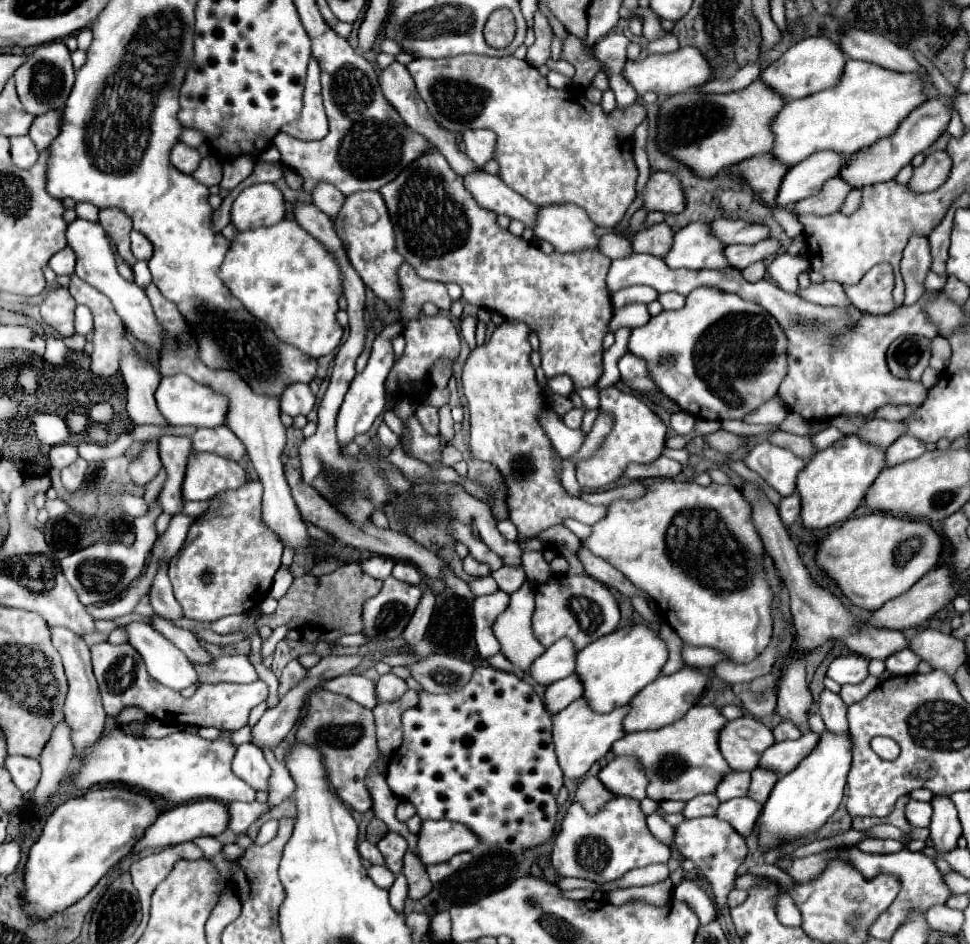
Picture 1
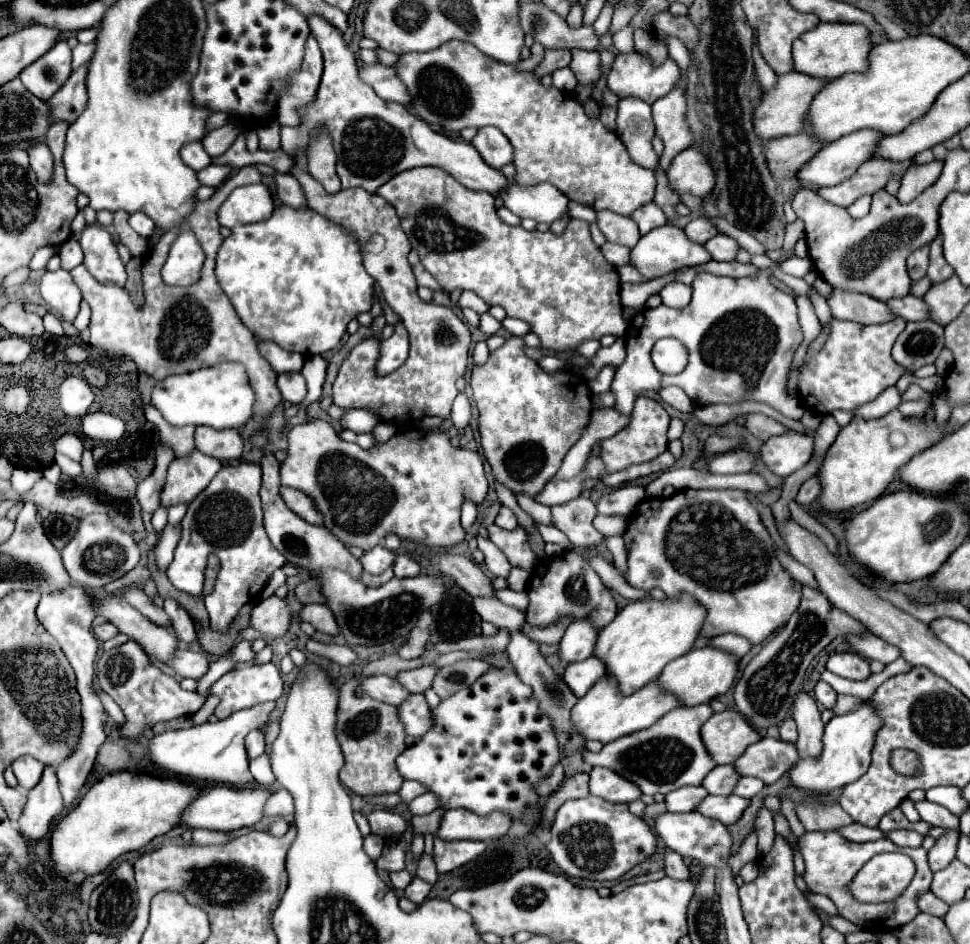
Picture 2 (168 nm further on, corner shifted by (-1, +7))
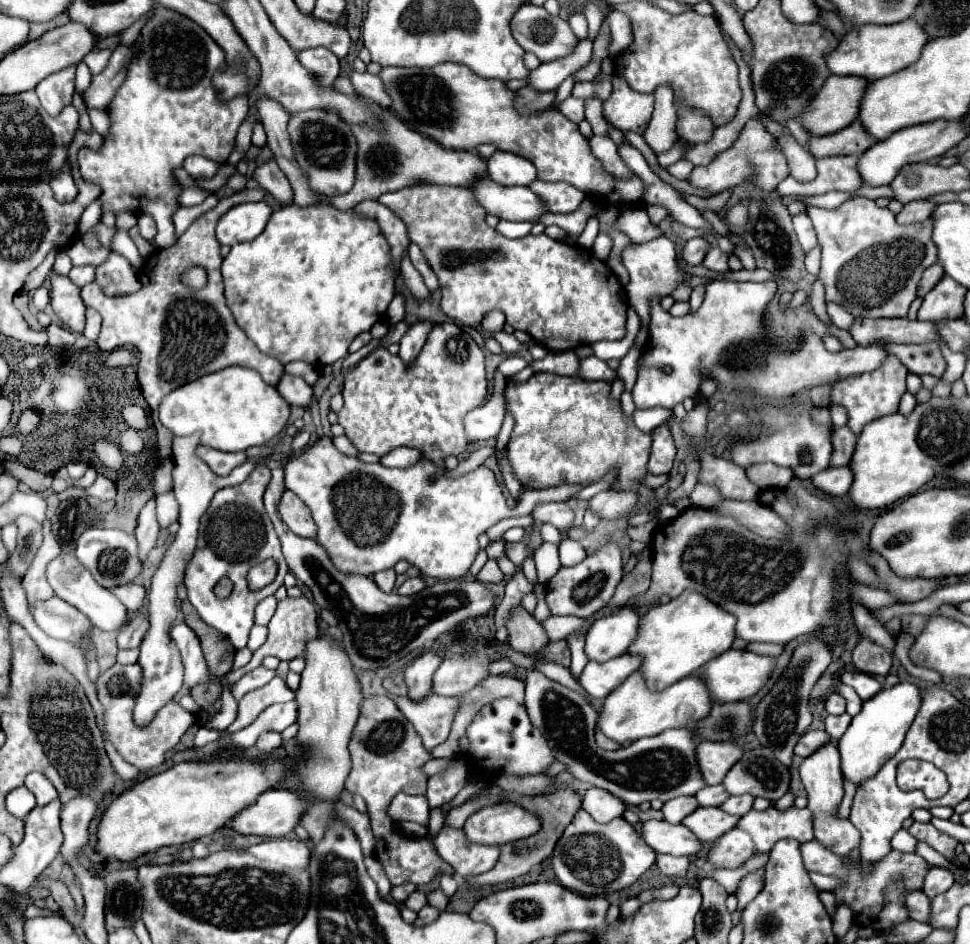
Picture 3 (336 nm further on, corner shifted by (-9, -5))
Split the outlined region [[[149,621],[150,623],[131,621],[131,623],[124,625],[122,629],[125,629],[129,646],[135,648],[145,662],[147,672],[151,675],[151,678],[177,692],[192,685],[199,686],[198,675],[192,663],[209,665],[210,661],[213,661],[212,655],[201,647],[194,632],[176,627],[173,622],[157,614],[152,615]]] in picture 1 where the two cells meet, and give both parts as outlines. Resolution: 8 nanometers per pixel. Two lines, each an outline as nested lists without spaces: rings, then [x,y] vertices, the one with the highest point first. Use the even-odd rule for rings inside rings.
[[[157,614],[152,615],[149,618],[151,627],[155,631],[161,633],[163,637],[166,637],[168,641],[171,641],[173,645],[183,651],[185,656],[188,657],[192,663],[200,663],[201,665],[209,665],[210,661],[213,661],[212,655],[208,653],[199,644],[199,639],[194,632],[188,631],[184,628],[179,628],[173,625],[173,622],[164,619],[164,617]]]
[[[131,621],[131,623],[124,625],[122,629],[125,629],[127,643],[138,651],[139,656],[145,662],[147,672],[155,681],[177,692],[192,685],[200,685],[197,672],[195,672],[195,668],[192,666],[192,661],[189,661],[185,653],[180,651],[171,641],[168,641],[161,633],[155,631],[151,624],[144,621]]]

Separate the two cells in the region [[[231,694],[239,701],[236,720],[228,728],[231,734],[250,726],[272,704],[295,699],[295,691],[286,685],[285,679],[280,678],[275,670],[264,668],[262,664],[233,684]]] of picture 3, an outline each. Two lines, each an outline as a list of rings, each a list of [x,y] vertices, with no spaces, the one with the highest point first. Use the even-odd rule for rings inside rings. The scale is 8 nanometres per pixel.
[[[261,664],[252,672],[244,674],[236,684],[233,684],[231,694],[235,700],[239,701],[248,692],[268,684],[275,676],[277,676],[275,670],[268,670],[268,668],[264,668]]]
[[[277,675],[268,684],[248,692],[239,700],[236,720],[230,724],[228,731],[235,734],[254,723],[259,714],[272,704],[291,702],[294,699],[295,691],[286,685],[285,679]]]

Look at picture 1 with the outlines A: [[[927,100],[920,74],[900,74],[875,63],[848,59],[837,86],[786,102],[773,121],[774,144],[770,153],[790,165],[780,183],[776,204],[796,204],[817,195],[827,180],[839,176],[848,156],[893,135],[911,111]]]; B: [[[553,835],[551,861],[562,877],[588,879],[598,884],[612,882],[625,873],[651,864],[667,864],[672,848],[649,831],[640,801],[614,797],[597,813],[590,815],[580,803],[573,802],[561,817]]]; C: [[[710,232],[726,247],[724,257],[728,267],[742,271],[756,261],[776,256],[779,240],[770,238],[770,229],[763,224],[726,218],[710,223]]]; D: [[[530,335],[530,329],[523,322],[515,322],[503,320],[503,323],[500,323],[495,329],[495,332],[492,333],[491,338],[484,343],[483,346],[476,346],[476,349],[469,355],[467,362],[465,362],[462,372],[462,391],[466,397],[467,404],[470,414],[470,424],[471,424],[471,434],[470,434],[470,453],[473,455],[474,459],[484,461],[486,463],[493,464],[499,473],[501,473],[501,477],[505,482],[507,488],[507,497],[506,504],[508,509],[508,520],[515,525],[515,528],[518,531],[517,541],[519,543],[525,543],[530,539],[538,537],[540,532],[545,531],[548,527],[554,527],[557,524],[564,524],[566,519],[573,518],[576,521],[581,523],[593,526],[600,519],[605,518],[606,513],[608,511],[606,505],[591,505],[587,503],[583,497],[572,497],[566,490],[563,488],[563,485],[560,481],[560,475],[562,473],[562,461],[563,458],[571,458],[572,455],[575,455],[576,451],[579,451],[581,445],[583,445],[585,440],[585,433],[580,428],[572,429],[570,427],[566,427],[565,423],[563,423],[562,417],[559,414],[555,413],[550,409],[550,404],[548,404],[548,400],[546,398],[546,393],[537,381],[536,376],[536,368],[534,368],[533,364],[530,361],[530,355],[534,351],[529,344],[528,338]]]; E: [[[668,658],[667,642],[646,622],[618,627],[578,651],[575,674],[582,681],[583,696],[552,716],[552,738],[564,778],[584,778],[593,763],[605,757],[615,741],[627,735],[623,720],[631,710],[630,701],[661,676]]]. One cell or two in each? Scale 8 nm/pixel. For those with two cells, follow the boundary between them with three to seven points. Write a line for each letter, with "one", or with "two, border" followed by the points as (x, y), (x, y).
A: two, border (846, 157), (839, 152), (826, 149), (810, 154), (790, 166)
B: one
C: two, border (769, 238), (753, 243), (733, 243), (726, 246)
D: two, border (549, 409), (546, 409), (539, 416), (539, 424), (550, 440), (552, 447), (562, 458)
E: two, border (583, 696), (587, 699), (588, 704), (593, 710), (601, 713), (628, 704)

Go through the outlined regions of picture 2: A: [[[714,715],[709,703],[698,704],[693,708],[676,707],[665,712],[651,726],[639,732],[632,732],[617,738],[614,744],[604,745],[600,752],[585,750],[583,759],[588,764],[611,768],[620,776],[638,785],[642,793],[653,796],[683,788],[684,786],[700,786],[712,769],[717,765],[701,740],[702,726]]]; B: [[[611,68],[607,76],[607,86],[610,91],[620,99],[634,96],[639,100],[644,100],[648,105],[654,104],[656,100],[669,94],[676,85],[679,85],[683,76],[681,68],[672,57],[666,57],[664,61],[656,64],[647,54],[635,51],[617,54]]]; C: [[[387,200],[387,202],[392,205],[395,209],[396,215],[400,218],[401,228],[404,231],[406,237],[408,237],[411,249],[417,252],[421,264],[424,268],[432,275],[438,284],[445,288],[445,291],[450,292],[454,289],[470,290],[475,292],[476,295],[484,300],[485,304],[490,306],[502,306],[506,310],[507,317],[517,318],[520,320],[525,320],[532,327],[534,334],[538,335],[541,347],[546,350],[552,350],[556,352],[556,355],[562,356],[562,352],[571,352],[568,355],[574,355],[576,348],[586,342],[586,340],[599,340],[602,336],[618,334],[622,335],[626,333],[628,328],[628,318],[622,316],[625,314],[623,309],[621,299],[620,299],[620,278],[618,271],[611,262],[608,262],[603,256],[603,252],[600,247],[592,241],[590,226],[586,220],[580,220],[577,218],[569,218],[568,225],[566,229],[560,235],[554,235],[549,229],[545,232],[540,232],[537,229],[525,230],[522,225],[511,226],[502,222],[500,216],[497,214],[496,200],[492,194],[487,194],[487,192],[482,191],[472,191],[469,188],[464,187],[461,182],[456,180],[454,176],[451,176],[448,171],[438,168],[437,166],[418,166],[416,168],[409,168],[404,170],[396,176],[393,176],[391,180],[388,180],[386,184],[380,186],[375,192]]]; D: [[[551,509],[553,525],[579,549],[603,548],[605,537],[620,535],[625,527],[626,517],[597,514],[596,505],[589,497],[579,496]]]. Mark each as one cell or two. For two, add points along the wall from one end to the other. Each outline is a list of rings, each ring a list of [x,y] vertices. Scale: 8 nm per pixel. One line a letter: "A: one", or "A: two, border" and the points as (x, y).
A: one
B: one
C: one
D: two, border (597, 514), (591, 523), (604, 537)

